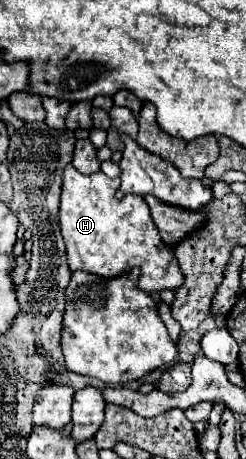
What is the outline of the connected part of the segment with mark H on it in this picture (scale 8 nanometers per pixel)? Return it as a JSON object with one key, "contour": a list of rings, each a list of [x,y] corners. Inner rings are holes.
{"contour":[[[72,164],[64,170],[64,184],[62,184],[62,202],[60,202],[60,228],[66,242],[68,266],[72,272],[84,270],[102,278],[116,278],[132,268],[140,268],[140,288],[148,294],[162,292],[162,290],[176,290],[184,284],[184,276],[180,274],[180,266],[176,264],[176,256],[172,256],[170,248],[160,240],[156,226],[150,216],[150,208],[142,196],[126,196],[124,200],[116,200],[116,188],[120,186],[120,178],[108,178],[102,172],[92,176],[80,174]]]}

